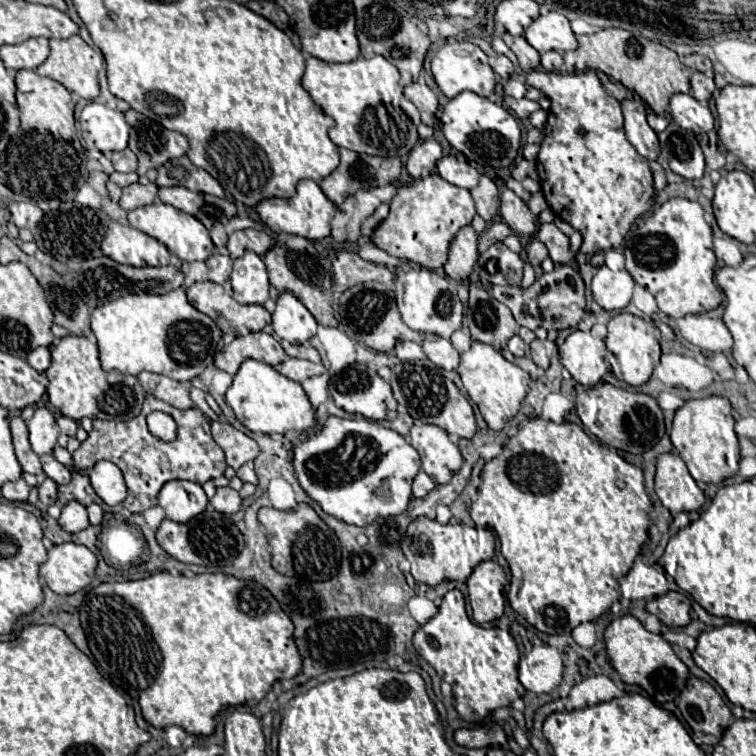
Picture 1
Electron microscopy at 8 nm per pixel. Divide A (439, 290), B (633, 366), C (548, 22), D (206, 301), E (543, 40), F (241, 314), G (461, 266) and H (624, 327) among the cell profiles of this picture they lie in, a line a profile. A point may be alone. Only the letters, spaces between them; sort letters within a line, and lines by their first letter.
A
B H
C E
D F
G

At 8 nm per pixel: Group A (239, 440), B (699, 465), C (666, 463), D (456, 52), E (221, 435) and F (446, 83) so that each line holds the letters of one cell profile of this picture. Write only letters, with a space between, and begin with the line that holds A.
A E
B
C
D F

